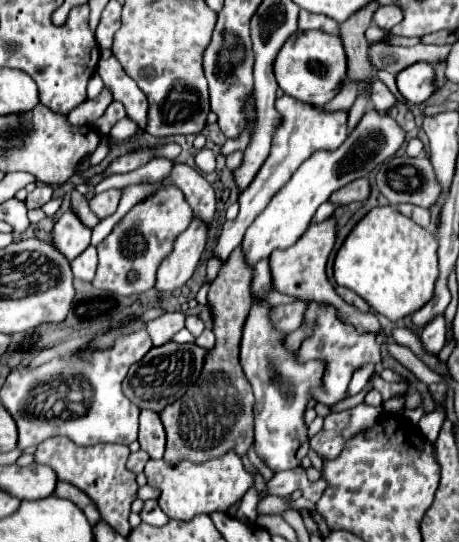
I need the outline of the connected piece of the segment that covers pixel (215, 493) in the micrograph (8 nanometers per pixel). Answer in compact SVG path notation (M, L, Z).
M233 450L201 464L195 464L191 460L181 460L179 464L149 460L145 466L145 476L147 484L161 492L157 502L171 520L191 520L195 514L211 514L215 510L227 512L227 508L243 498L243 494L253 484L251 474L245 472L241 458Z

